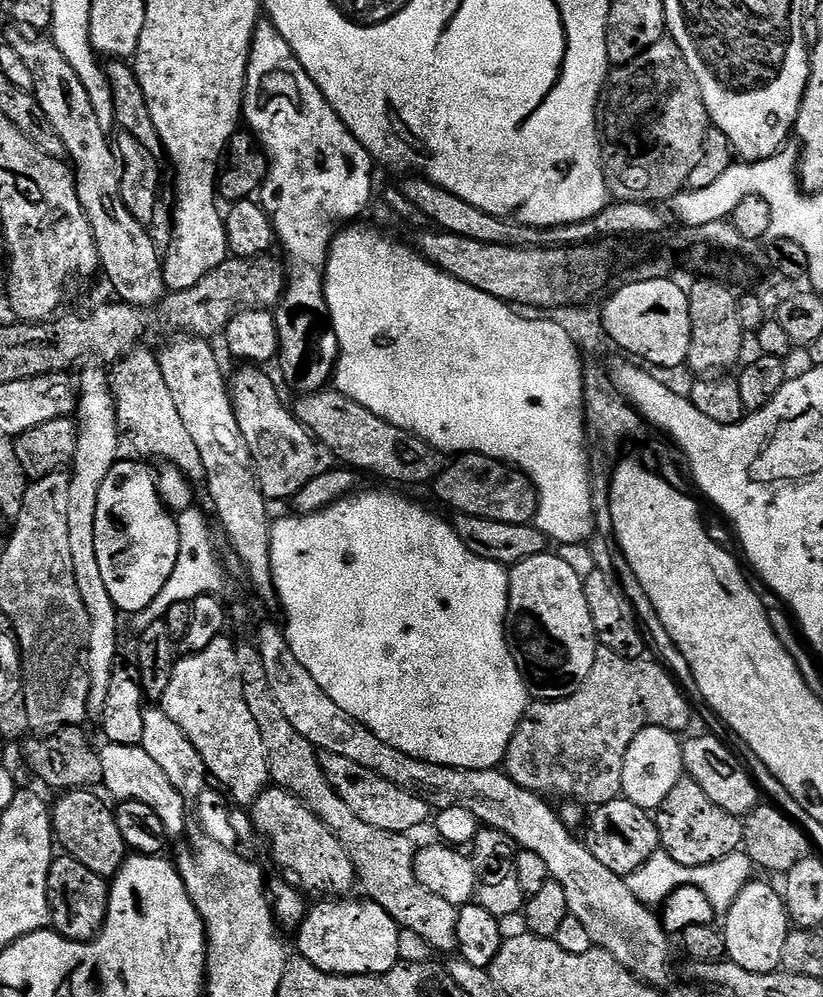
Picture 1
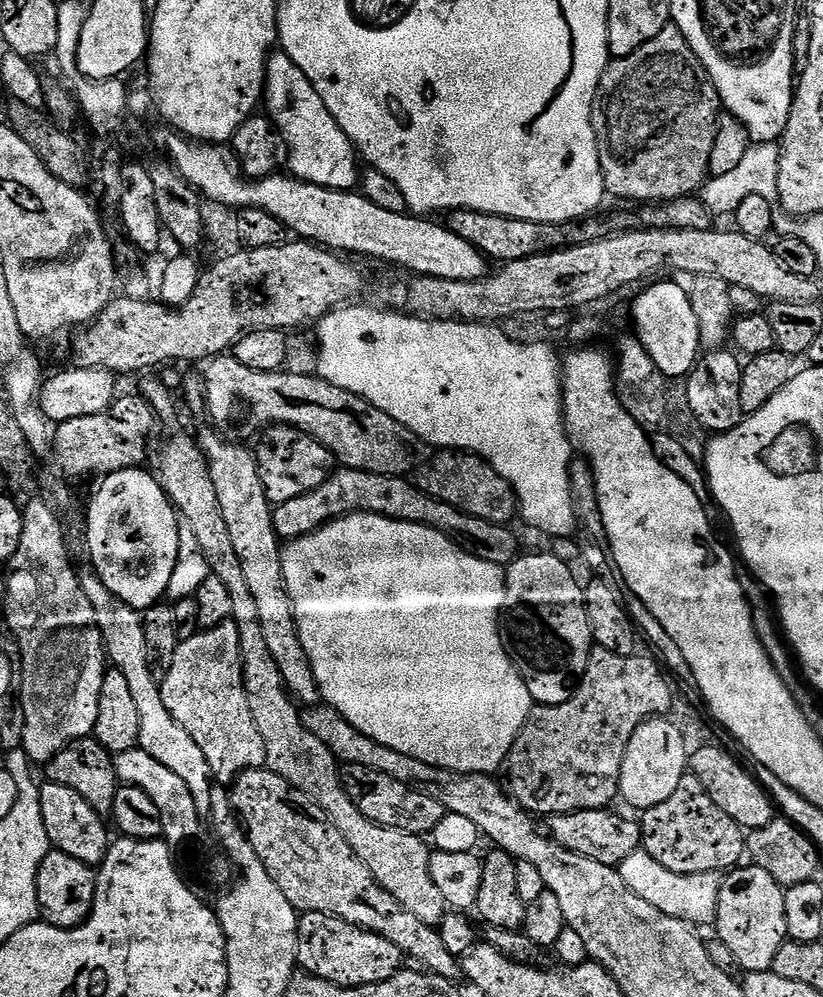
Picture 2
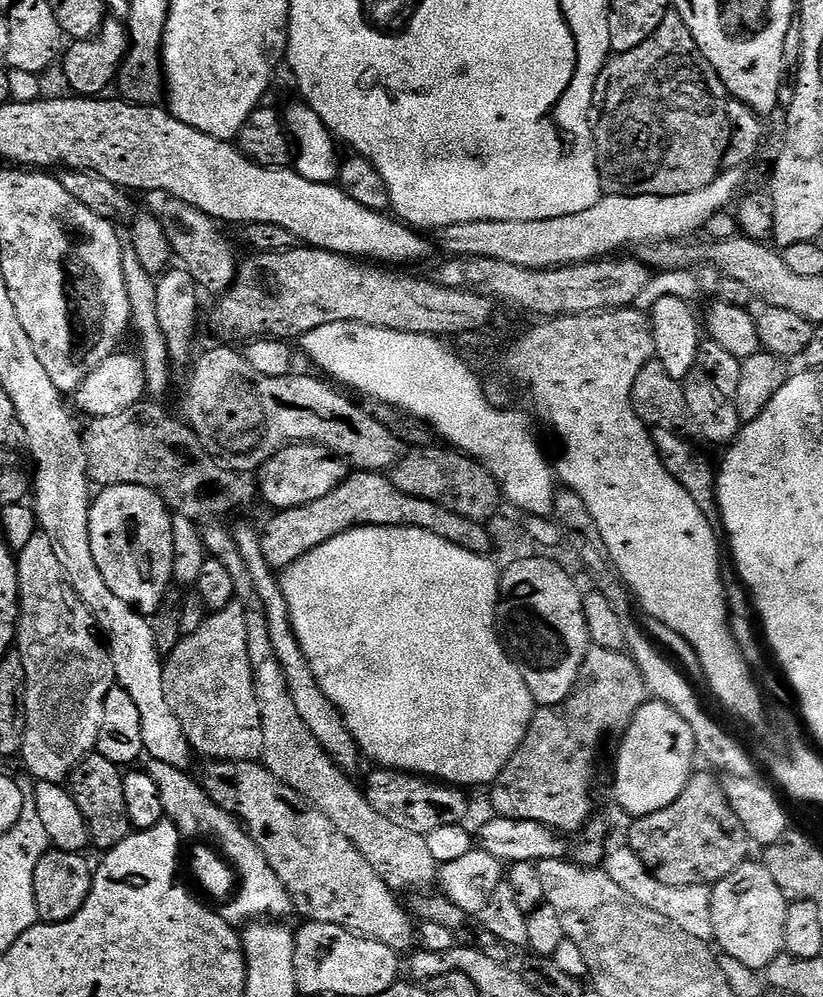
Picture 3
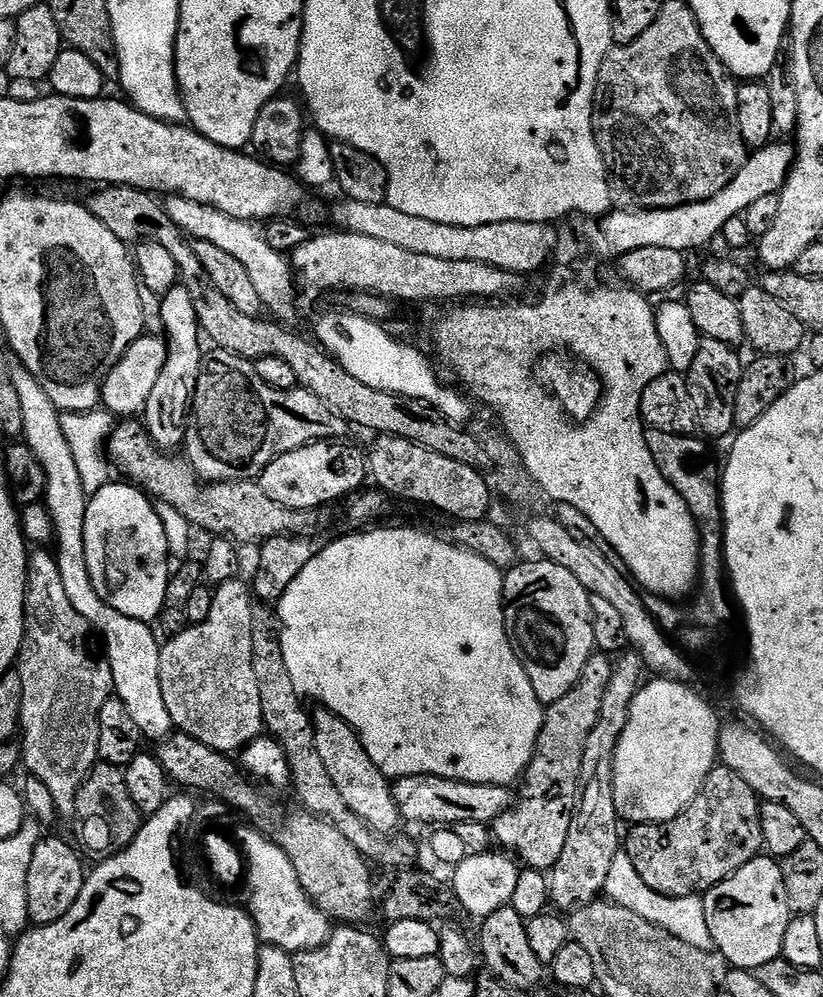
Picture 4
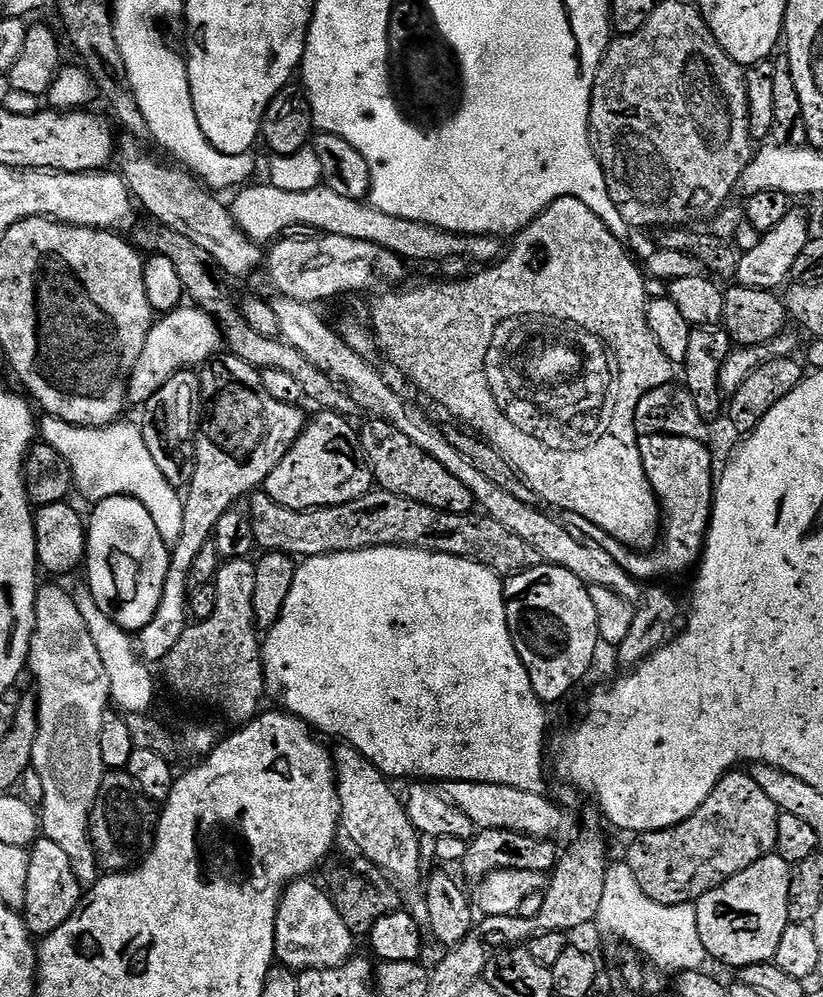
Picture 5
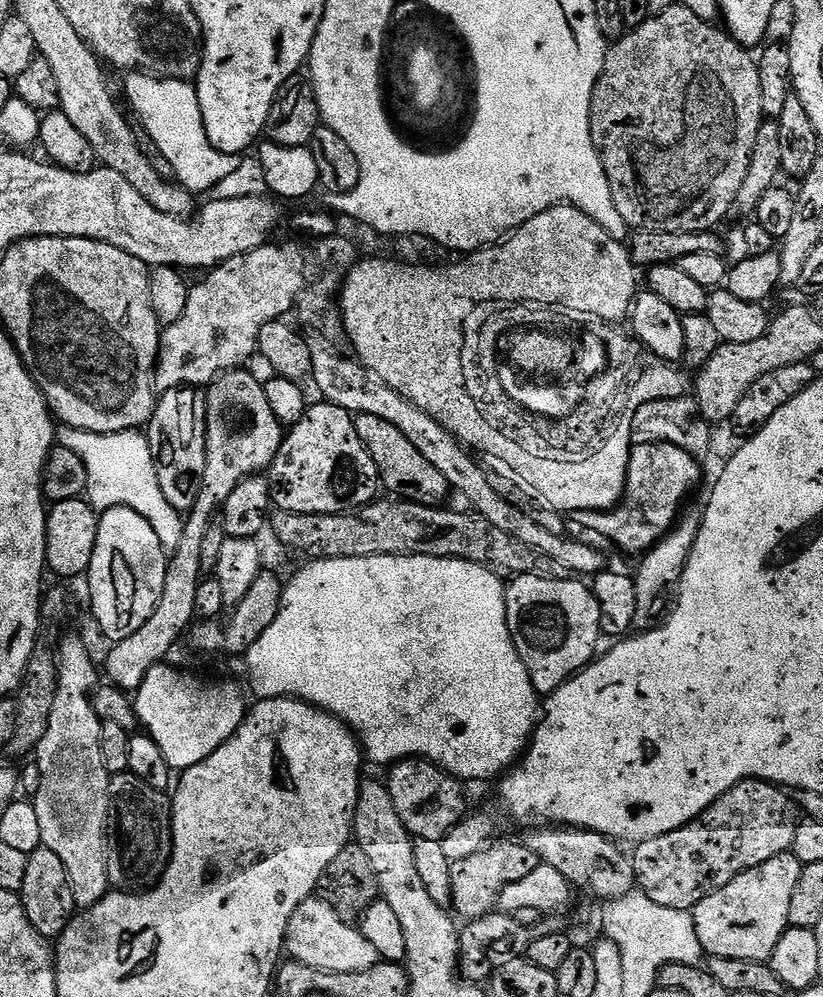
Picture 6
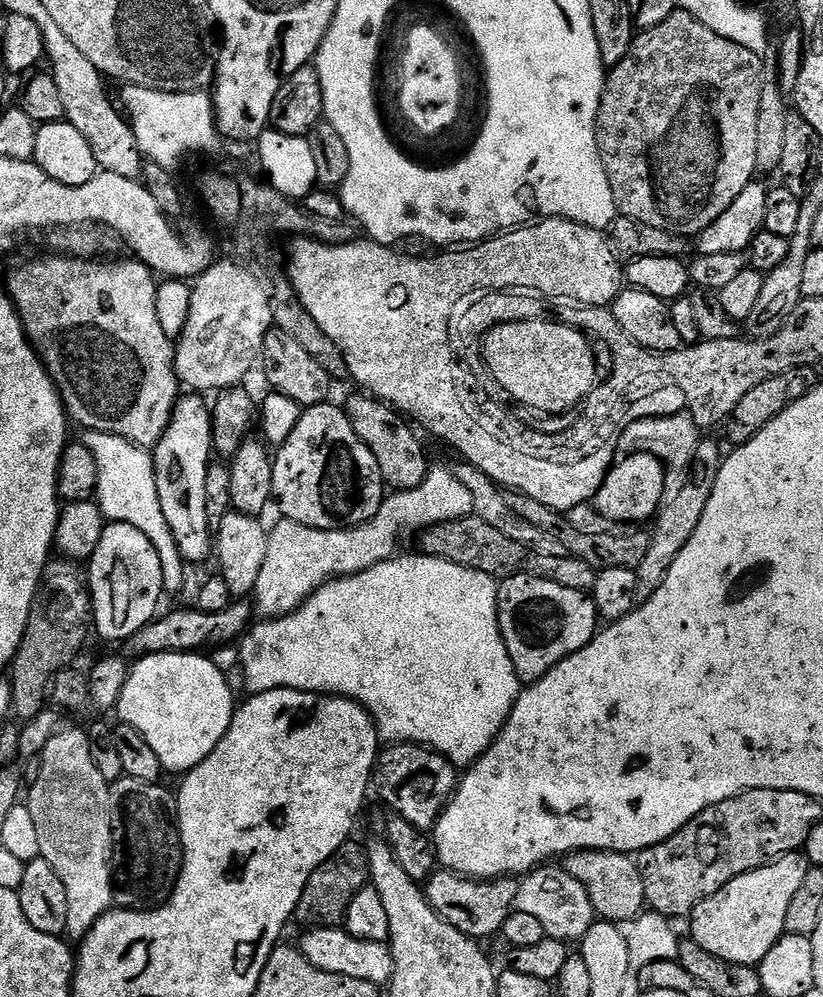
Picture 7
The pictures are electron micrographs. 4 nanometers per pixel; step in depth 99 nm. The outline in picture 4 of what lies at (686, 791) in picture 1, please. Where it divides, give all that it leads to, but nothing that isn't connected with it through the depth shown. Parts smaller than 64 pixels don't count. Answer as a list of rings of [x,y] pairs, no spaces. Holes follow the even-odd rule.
[[[723,766],[712,769],[706,778],[702,790],[674,818],[657,824],[634,824],[626,832],[626,851],[630,862],[634,862],[634,870],[642,877],[642,882],[650,886],[650,890],[658,890],[658,894],[667,896],[700,896],[718,886],[726,878],[730,878],[746,862],[761,855],[765,847],[762,818],[760,817],[762,800],[746,784],[744,778],[739,777],[734,770]]]

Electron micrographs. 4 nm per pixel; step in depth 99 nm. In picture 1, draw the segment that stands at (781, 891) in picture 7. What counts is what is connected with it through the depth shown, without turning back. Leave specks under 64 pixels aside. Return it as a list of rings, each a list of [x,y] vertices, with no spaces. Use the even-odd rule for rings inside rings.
[[[759,878],[749,880],[723,920],[724,951],[729,961],[737,963],[745,970],[753,971],[754,974],[775,972],[780,968],[782,946],[786,946],[790,921],[783,895],[777,889],[775,892]]]

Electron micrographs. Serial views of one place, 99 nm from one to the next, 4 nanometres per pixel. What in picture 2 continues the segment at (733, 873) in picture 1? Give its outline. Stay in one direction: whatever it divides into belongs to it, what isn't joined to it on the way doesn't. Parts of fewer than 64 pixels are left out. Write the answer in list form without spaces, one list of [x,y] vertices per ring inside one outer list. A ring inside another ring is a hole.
[[[643,850],[630,854],[630,858],[626,858],[620,863],[618,871],[622,882],[626,882],[626,886],[630,890],[634,890],[634,894],[638,894],[638,898],[646,898],[646,902],[650,902],[650,906],[662,910],[662,914],[670,914],[693,926],[715,925],[718,896],[722,883],[721,877],[717,873],[707,872],[706,874],[686,874],[685,876],[674,874],[674,870],[666,870],[666,866],[654,862],[654,858],[650,858],[650,854]]]

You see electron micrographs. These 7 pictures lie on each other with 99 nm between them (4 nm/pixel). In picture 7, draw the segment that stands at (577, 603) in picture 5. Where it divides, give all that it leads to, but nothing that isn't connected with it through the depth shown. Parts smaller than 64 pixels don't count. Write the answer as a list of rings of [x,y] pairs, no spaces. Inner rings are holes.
[[[521,574],[499,581],[496,609],[500,636],[524,686],[536,684],[551,668],[582,650],[598,631],[596,603],[589,593],[558,586],[541,576]]]

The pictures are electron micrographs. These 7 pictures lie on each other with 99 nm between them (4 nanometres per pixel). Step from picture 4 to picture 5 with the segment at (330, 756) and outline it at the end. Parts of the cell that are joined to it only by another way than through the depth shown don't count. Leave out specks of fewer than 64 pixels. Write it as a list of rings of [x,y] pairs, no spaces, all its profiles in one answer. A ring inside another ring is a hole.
[[[340,742],[334,748],[336,762],[336,788],[340,791],[340,823],[343,835],[348,835],[356,843],[356,848],[361,857],[376,864],[389,877],[400,880],[412,880],[420,872],[420,843],[422,837],[410,822],[408,810],[403,799],[396,797],[396,792],[391,788],[389,777],[379,772],[354,746]]]

